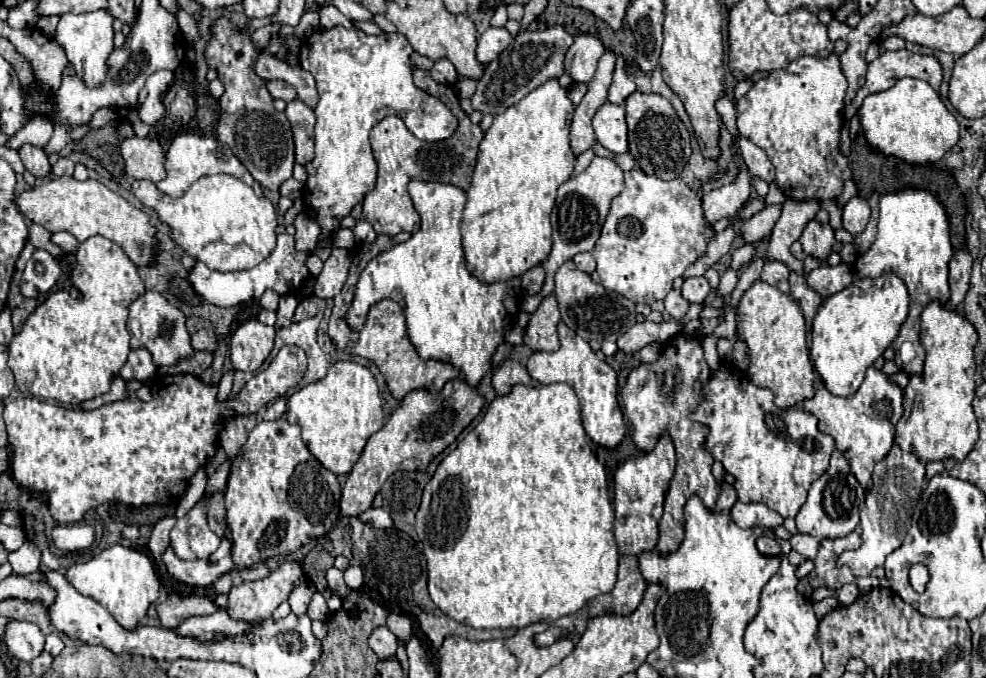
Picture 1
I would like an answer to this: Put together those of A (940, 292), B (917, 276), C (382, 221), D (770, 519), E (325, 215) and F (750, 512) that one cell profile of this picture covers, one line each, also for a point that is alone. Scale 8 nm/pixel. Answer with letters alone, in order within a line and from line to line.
A B
C
D F
E

